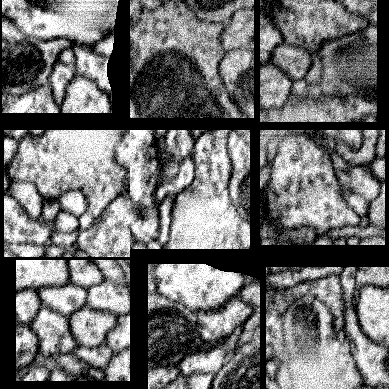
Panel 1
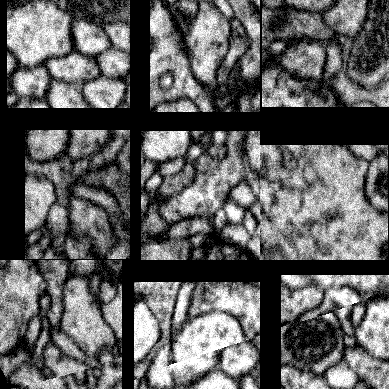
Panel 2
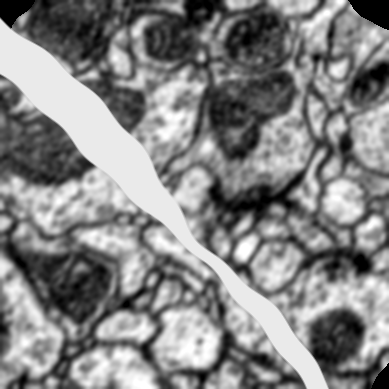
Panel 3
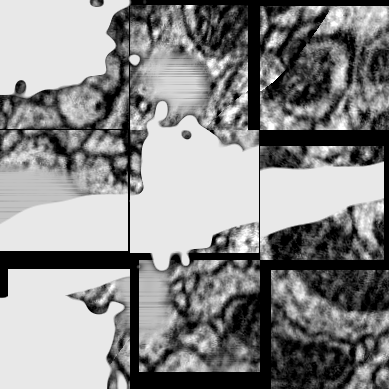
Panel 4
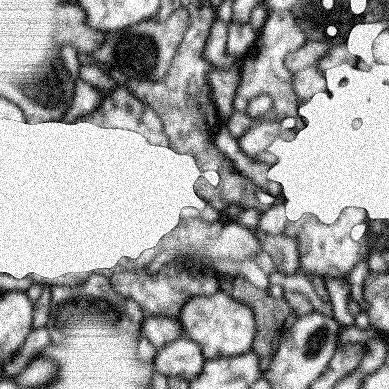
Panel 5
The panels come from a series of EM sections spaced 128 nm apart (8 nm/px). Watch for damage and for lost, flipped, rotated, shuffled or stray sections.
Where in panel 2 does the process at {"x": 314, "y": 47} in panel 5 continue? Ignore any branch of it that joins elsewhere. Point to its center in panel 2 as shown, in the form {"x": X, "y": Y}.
{"x": 121, "y": 37}

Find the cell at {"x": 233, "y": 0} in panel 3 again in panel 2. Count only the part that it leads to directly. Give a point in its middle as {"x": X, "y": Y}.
{"x": 350, "y": 10}

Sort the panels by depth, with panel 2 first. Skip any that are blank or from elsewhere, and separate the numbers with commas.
2, 5, 1, 4, 3

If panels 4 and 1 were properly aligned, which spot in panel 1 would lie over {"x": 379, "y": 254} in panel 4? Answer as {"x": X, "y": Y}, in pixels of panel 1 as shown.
{"x": 241, "y": 102}

